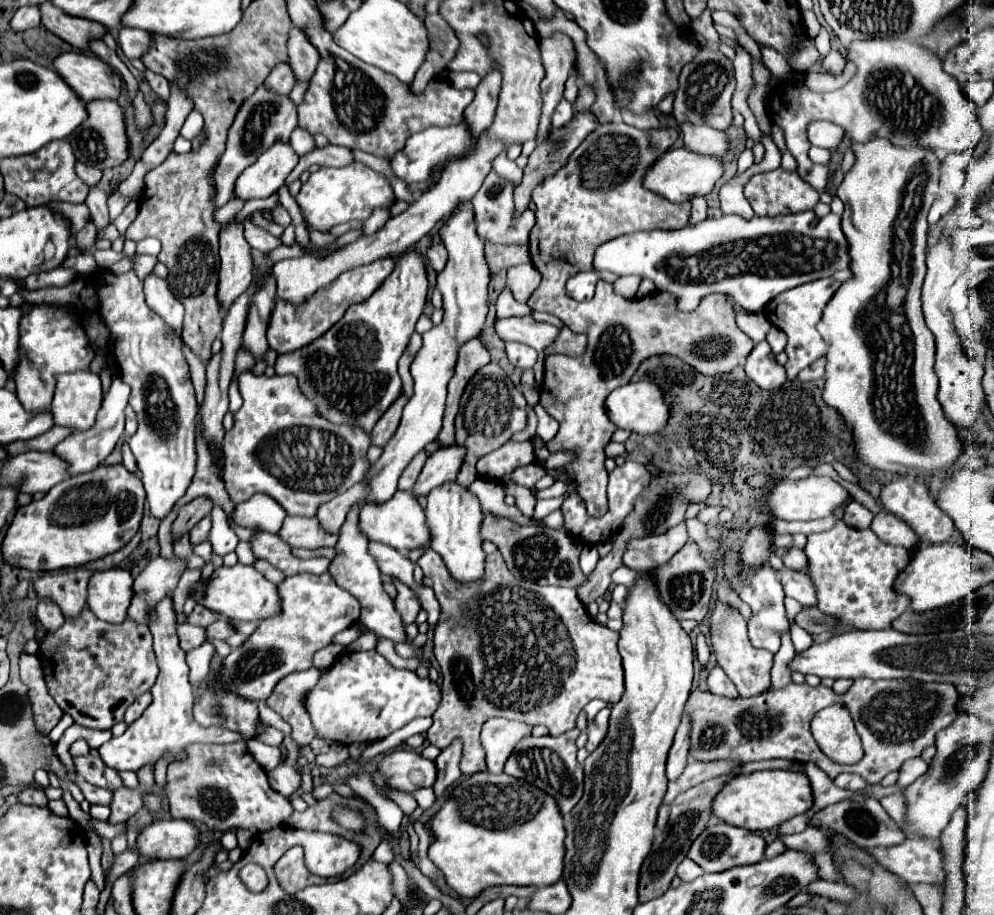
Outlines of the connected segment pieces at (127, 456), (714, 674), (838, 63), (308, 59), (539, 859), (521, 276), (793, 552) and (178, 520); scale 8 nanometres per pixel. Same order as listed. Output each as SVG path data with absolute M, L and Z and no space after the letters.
M125 442L122 446L122 457L126 469L131 473L137 473L138 472L137 463L127 442Z
M715 665L711 671L709 671L709 677L707 677L707 687L711 693L715 695L723 695L723 697L739 697L735 685L731 683L731 679L725 675L725 671Z
M831 51L825 59L823 59L823 67L825 67L825 71L829 71L829 73L841 73L843 71L843 67L845 67L845 55L843 53L839 53L839 51Z
M297 27L291 29L287 47L289 47L289 65L295 73L295 81L311 81L319 61L317 49L309 43L307 35Z
M481 771L463 777L451 791L443 807L431 817L429 833L433 837L429 859L445 873L447 885L461 897L477 897L493 885L535 885L545 887L561 879L565 855L565 827L559 807L545 791L511 775L493 775Z
M531 263L515 265L507 271L507 287L519 303L525 303L529 299L529 295L539 287L539 281L541 275Z
M791 547L791 549L787 551L787 555L783 557L783 561L785 561L785 565L787 565L789 569L797 569L797 571L805 571L805 565L807 565L805 553L803 553L801 549L797 549L797 547Z
M199 497L187 505L183 505L179 511L177 511L177 517L173 521L173 529L171 529L171 537L173 537L173 543L189 533L193 529L193 525L197 525L205 515L209 515L209 511L213 509L213 503L207 499L207 497Z

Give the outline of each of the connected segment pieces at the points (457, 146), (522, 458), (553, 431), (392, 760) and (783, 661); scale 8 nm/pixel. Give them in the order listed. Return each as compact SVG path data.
M451 125L451 127L429 127L421 133L415 133L407 139L405 147L401 151L397 151L389 163L391 163L391 171L395 177L403 179L405 183L423 183L429 179L431 167L437 163L445 163L453 157L461 157L467 149L469 149L471 137L467 131L467 125Z
M507 441L497 451L481 457L477 461L477 471L481 477L487 479L503 479L505 475L513 473L513 469L529 465L535 461L533 443L531 441Z
M537 403L535 405L535 413L537 413L537 417L539 417L539 427L537 427L537 435L547 443L547 441L551 441L555 435L557 435L557 431L559 431L559 423Z
M397 749L387 755L381 761L379 771L395 789L403 789L409 793L419 787L431 787L433 781L437 781L435 761L429 761L409 749Z
M785 631L785 633L781 633L781 649L775 653L773 669L771 669L771 683L775 687L785 687L791 681L789 661L793 657L795 657L795 649L791 643L791 635L789 635L789 631Z

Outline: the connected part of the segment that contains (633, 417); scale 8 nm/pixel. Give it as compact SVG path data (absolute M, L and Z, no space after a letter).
M651 381L627 383L615 389L607 397L605 407L619 429L641 435L659 433L669 419L665 397L661 397L661 389Z

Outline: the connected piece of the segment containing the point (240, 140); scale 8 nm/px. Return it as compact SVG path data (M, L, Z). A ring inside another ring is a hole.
M265 85L257 89L255 95L251 95L239 109L227 137L227 149L215 169L215 197L213 205L215 209L223 207L225 201L233 195L233 183L239 177L243 169L253 165L257 161L257 155L261 155L265 149L269 149L275 141L289 141L291 131L297 127L297 107L291 103L289 97L275 95L273 91L267 91Z

